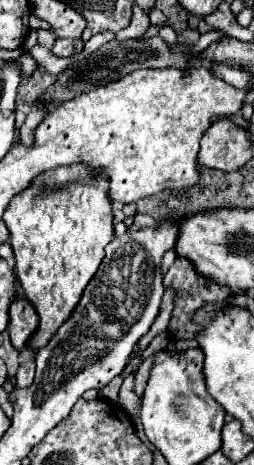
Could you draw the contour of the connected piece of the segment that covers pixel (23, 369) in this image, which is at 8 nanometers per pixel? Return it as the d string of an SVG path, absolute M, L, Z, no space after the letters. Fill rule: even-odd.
M26 362L20 366L18 374L16 374L16 386L18 388L26 388L32 384L34 380L34 370L36 370L36 364L34 362Z

